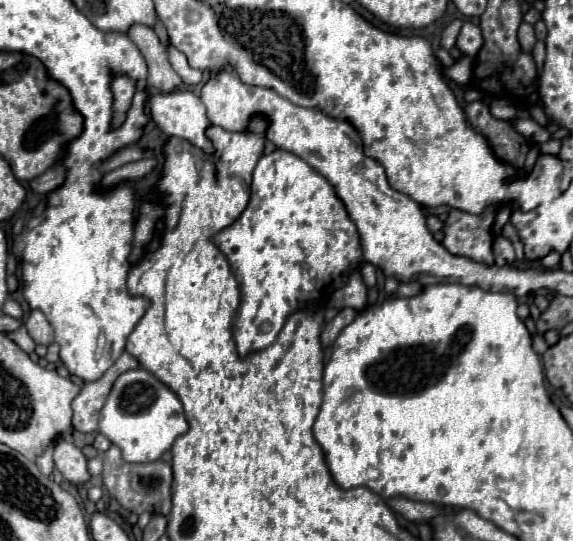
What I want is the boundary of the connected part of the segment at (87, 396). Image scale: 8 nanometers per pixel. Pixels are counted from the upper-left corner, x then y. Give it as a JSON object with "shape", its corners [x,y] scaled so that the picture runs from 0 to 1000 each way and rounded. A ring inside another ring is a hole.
{"shape":[[[213,652],[202,671],[171,701],[161,708],[150,708],[147,719],[136,726],[136,734],[126,745],[129,767],[126,767],[126,793],[143,800],[161,800],[171,789],[171,763],[178,749],[185,745],[185,734],[195,719],[199,701],[227,682],[241,682],[241,667],[234,667],[230,656]]]}

